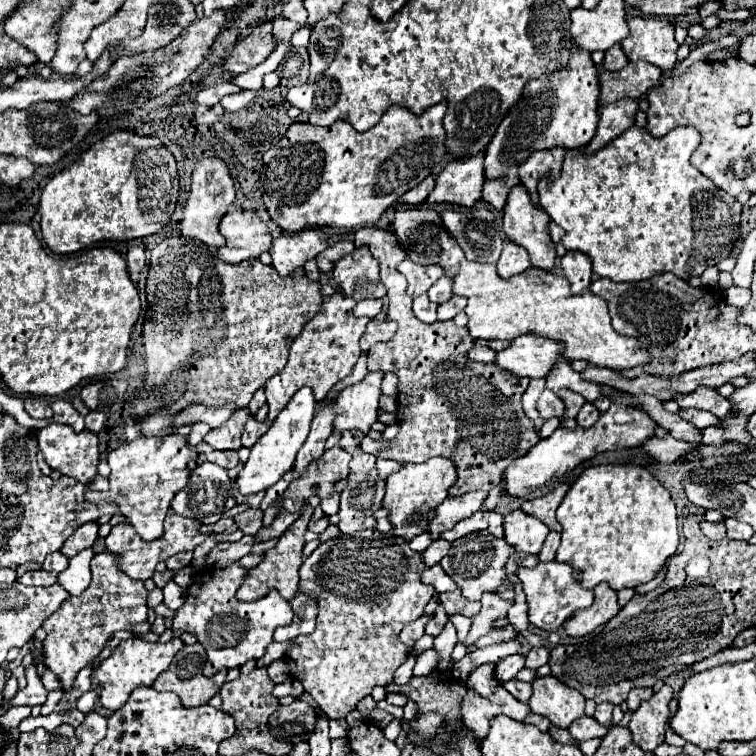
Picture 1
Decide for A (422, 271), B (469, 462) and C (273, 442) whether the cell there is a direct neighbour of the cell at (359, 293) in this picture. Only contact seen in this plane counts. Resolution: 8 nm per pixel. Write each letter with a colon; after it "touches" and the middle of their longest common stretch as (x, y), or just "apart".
A: apart
B: touches (378, 264)
C: apart

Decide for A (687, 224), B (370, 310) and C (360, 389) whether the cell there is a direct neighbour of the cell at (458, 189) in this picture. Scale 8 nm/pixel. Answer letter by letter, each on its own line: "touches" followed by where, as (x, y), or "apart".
A: apart
B: apart
C: apart

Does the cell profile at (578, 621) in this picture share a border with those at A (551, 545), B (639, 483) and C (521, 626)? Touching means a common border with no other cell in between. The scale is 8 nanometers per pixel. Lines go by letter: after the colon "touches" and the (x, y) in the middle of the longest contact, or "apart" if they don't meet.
A: apart
B: touches (608, 586)
C: apart

